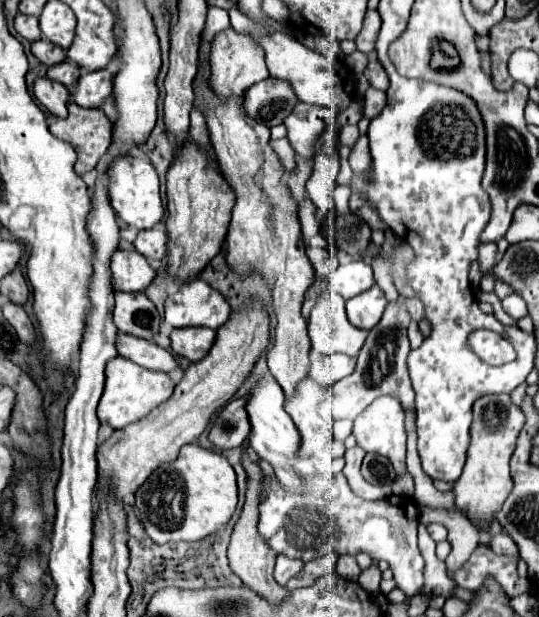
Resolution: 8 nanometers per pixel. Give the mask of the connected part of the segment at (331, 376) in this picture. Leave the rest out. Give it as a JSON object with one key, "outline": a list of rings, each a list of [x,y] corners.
{"outline":[[[332,355],[332,357],[322,359],[322,367],[316,369],[314,375],[322,385],[330,387],[336,381],[340,381],[342,377],[350,375],[354,371],[354,367],[356,367],[356,361],[352,357],[348,357],[348,355]]]}

